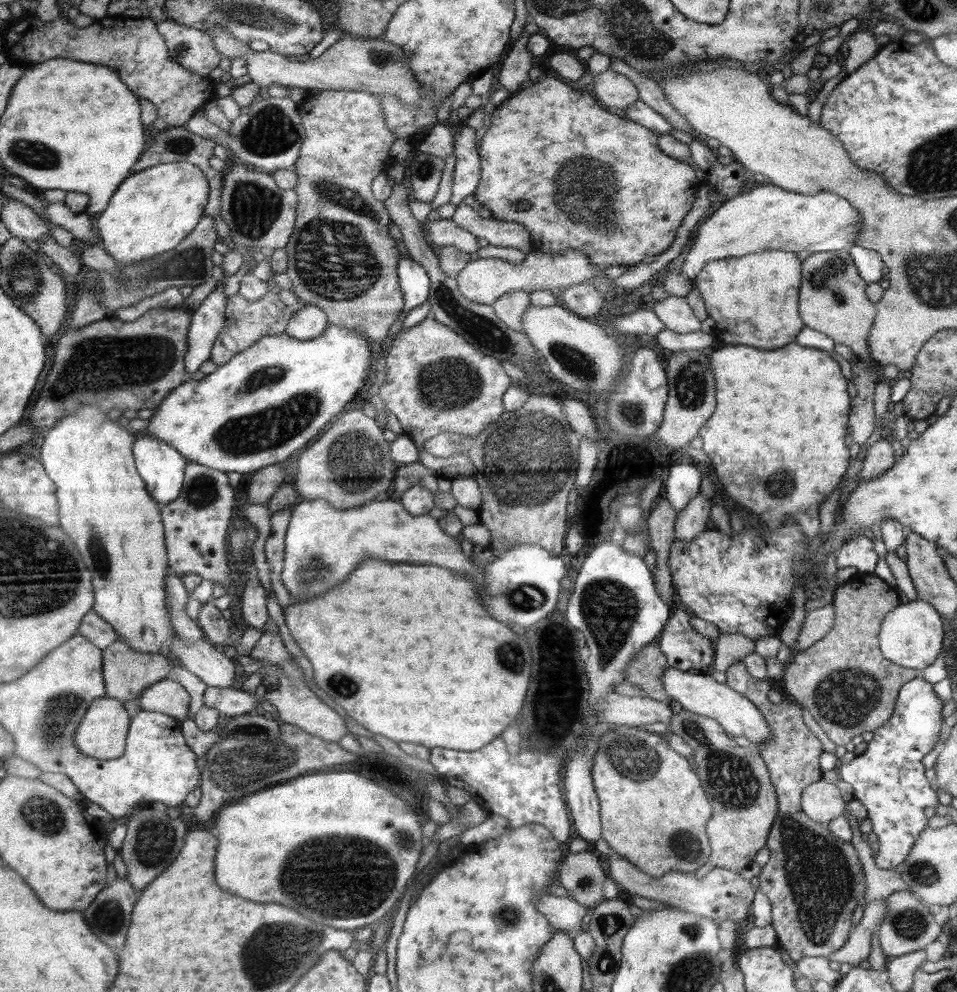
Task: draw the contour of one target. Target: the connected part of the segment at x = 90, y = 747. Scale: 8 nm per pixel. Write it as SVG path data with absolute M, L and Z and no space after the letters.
M96 698L84 713L84 717L74 733L74 745L84 757L99 760L120 758L128 741L129 727L133 719L128 715L124 705L114 698Z

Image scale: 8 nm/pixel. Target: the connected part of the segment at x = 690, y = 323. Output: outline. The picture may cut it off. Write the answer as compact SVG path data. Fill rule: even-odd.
M670 296L654 304L652 308L669 330L679 334L700 331L703 324L694 316L684 297Z

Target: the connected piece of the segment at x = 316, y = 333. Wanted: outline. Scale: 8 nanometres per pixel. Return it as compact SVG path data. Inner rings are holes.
M306 304L288 320L285 334L298 341L310 341L319 338L329 328L329 324L320 308Z

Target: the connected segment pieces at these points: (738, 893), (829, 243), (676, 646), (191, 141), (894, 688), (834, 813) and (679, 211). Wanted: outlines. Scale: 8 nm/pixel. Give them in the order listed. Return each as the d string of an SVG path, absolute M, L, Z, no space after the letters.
M609 854L605 864L606 872L621 890L626 890L632 896L652 898L660 902L693 912L719 921L730 919L732 922L742 922L750 913L750 906L758 892L749 880L742 878L740 873L728 870L726 867L716 867L702 878L696 872L668 871L666 874L654 878L643 873L637 866L624 860L620 854Z
M766 181L749 192L732 197L728 202L718 205L717 209L704 219L700 226L697 226L689 253L682 262L682 271L688 279L693 281L708 261L741 257L764 251L764 249L795 253L802 250L812 253L849 250L855 245L856 236L860 232L862 232L862 215L858 213L858 209L854 209L848 199L828 190L820 190L812 195L798 194Z
M676 608L659 636L669 666L690 674L708 674L713 668L714 642L692 628L694 618L686 608Z
M168 126L164 130L160 131L159 134L155 135L148 140L148 148L144 150L144 154L140 154L138 157L138 162L132 166L132 172L140 172L140 170L147 169L151 166L156 166L160 164L166 164L166 162L192 162L194 166L198 166L200 170L206 176L208 184L210 186L210 193L208 193L208 204L204 208L204 215L213 217L216 220L216 231L218 236L221 238L229 239L234 244L232 240L231 230L228 228L228 224L224 222L221 217L221 190L223 187L223 173L214 170L210 166L210 158L214 156L214 147L217 145L217 142L214 142L212 139L204 138L203 136L198 136L190 132L184 126L182 127L170 127Z
M856 573L850 581L834 589L832 629L810 648L794 655L786 664L783 688L804 706L837 746L845 746L856 735L874 732L894 714L900 687L919 676L919 670L904 668L886 660L879 646L880 623L888 611L900 604L896 589L874 574Z
M824 779L810 784L801 795L802 813L822 827L841 816L846 809L844 798L836 784L825 782Z
M542 74L538 80L526 85L525 89L510 94L494 110L494 115L487 118L486 128L481 131L478 140L482 176L470 202L475 206L486 207L490 210L492 218L496 220L514 221L524 225L534 240L533 249L540 249L548 254L558 253L558 251L566 249L582 249L590 257L590 261L596 263L601 270L610 266L635 265L648 256L660 255L668 250L676 238L684 217L692 208L692 204L696 200L696 190L703 181L699 171L694 166L664 154L658 146L658 137L659 134L640 125L640 123L611 114L597 100L589 86L582 91L575 90L561 78Z

